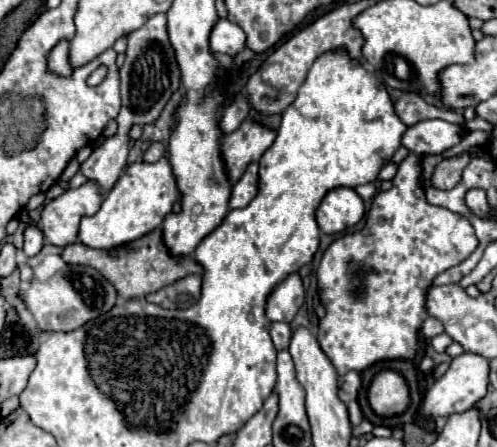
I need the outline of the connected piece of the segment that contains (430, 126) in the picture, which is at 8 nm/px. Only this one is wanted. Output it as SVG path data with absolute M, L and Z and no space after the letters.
M423 120L403 134L401 144L409 148L417 156L425 154L441 154L463 140L465 132L461 126L445 122L445 120Z

